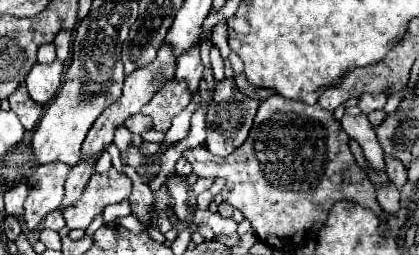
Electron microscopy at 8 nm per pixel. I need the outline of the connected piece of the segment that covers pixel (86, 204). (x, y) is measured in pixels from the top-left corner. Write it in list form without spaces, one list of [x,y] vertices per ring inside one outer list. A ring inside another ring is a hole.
[[[110,169],[104,175],[94,173],[88,185],[84,187],[82,197],[74,205],[62,209],[66,227],[68,229],[86,229],[90,221],[98,213],[104,211],[106,205],[120,203],[128,199],[130,193],[132,193],[132,181],[124,173],[118,173],[116,169]]]

